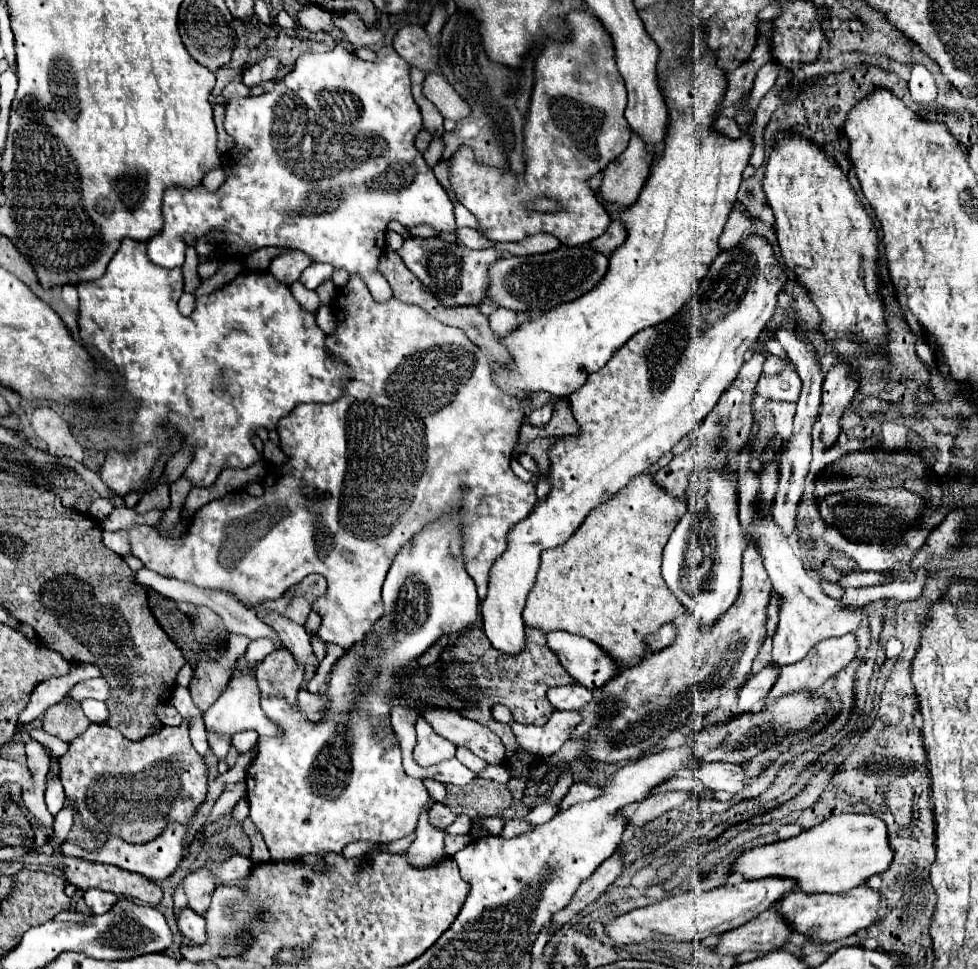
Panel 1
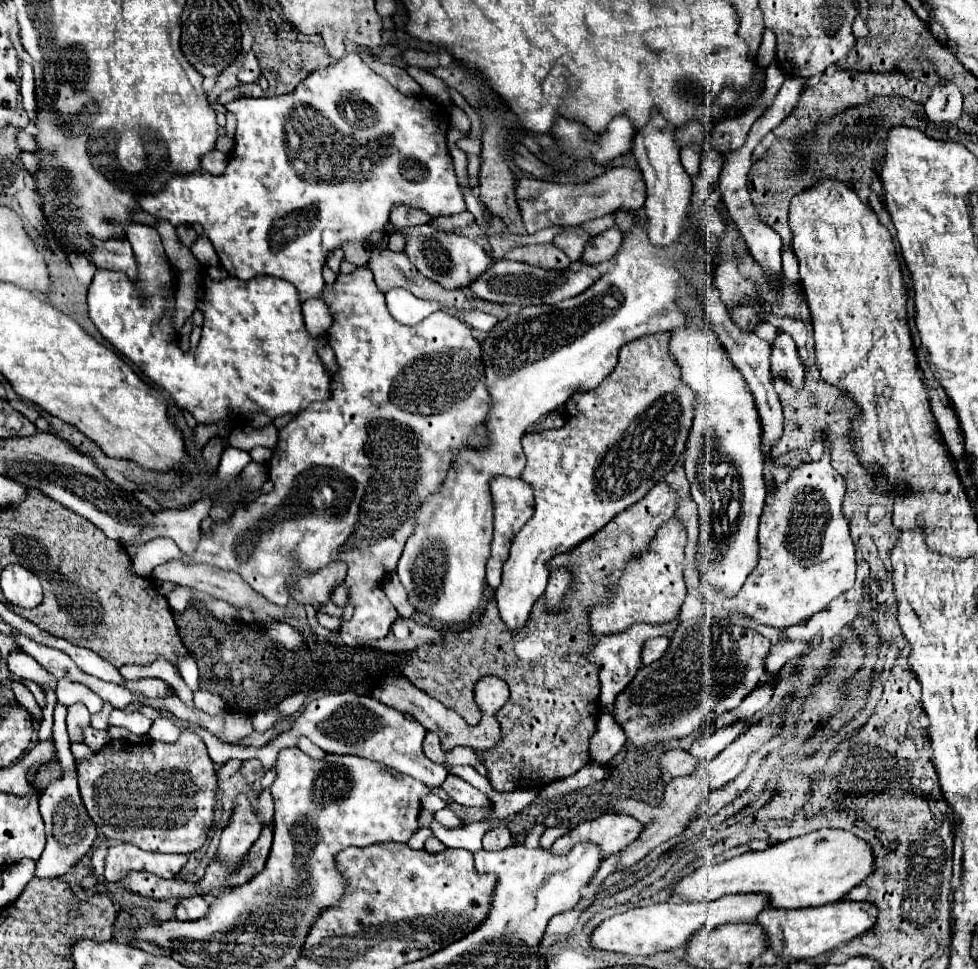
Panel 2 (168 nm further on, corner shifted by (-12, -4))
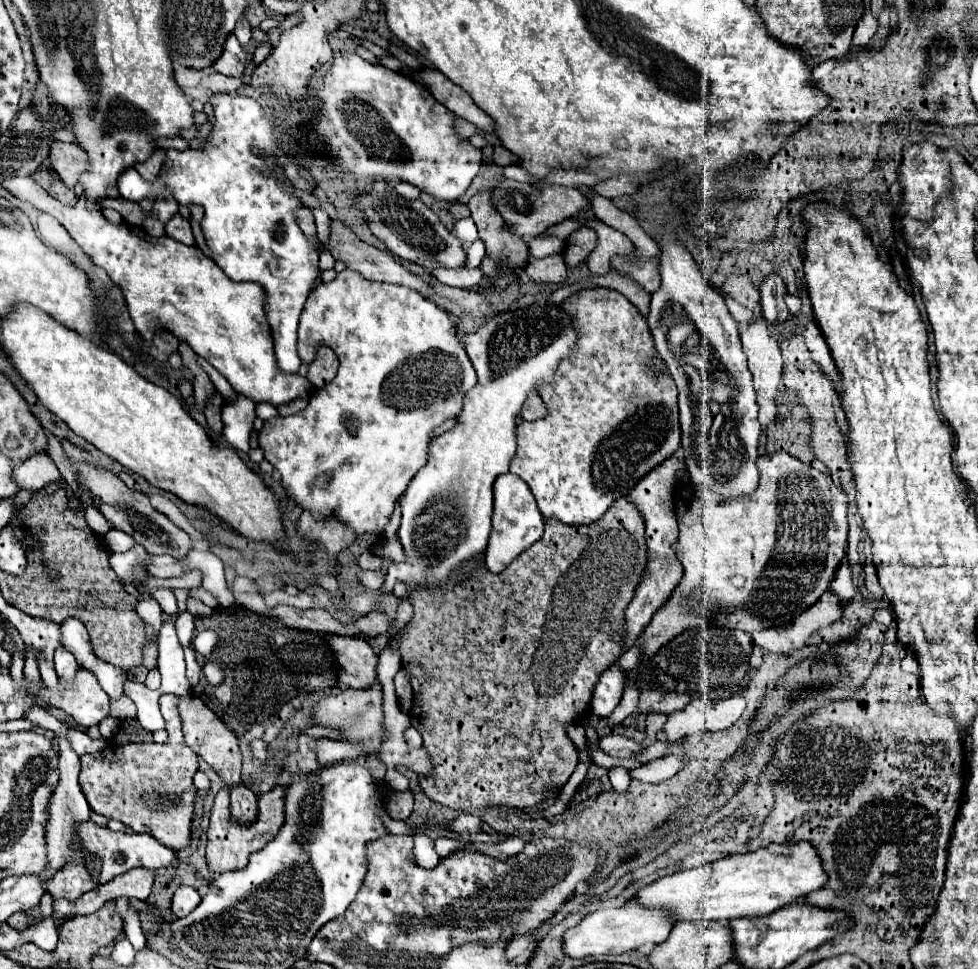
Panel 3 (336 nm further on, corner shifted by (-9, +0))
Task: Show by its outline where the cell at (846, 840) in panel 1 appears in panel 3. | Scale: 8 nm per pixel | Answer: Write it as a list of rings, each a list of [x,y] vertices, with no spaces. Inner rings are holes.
[[[769,843],[757,851],[727,855],[719,861],[661,877],[643,887],[635,899],[645,907],[673,907],[679,921],[709,919],[729,923],[739,917],[771,915],[793,901],[803,901],[825,883],[827,873],[813,843]]]

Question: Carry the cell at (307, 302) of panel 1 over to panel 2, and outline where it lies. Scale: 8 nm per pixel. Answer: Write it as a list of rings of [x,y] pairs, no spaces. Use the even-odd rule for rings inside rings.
[[[310,299],[308,303],[302,305],[302,313],[304,313],[304,323],[306,323],[306,331],[316,337],[316,335],[324,335],[328,331],[328,307],[322,307],[320,299]]]

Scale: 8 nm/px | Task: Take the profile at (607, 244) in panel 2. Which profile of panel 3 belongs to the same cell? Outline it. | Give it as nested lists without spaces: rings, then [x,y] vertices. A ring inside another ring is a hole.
[[[581,227],[575,233],[569,235],[567,239],[567,249],[565,249],[565,263],[569,267],[579,265],[581,261],[585,261],[589,257],[589,253],[595,249],[597,245],[597,233],[591,227]]]

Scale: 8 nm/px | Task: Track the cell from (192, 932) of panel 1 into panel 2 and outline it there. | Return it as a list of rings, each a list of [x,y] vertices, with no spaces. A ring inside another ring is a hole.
[[[200,895],[180,899],[176,905],[176,919],[180,919],[180,921],[202,919],[202,917],[206,917],[206,913],[208,913],[208,903]]]

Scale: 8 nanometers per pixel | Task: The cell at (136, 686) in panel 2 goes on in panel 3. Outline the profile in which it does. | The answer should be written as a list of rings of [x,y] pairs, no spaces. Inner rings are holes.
[[[193,695],[179,697],[177,709],[179,709],[181,721],[183,721],[183,733],[185,733],[187,745],[199,757],[203,757],[225,779],[225,783],[229,783],[229,787],[237,785],[241,781],[241,751],[239,751],[235,733],[229,731],[225,727],[225,723],[221,719],[217,719],[217,715],[199,697],[193,697]]]

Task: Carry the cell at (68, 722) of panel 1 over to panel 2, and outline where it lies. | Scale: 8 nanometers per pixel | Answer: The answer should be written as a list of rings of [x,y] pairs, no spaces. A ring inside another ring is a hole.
[[[88,727],[88,729],[84,731],[84,737],[86,737],[86,745],[88,745],[90,749],[94,749],[94,751],[100,751],[100,747],[104,747],[104,745],[110,741],[108,731],[94,731],[92,727]]]

